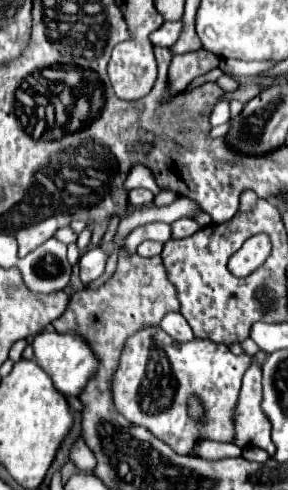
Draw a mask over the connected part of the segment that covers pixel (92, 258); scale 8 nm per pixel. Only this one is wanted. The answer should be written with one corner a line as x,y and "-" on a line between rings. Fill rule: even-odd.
91,248
79,258
79,276
83,284
89,284
91,280
99,278
105,270
107,254
101,248

